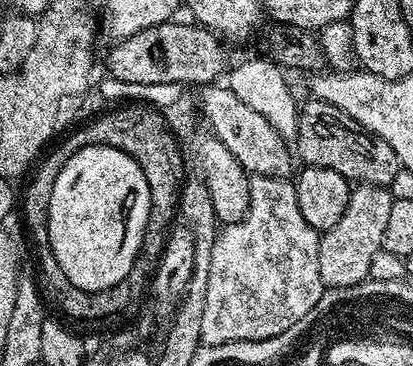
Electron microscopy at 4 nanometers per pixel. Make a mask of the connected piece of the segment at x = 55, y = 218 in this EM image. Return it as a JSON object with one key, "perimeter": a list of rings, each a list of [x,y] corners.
{"perimeter":[[[86,147],[73,153],[57,174],[49,197],[49,245],[61,273],[78,289],[87,291],[124,282],[141,249],[150,204],[145,173],[121,149]]]}

